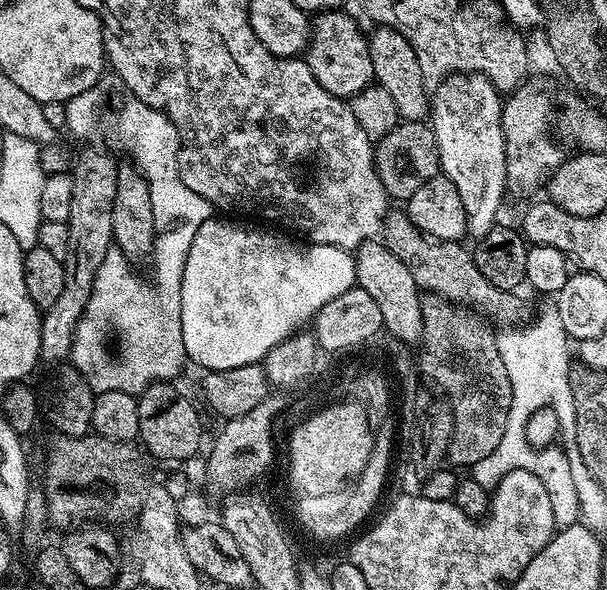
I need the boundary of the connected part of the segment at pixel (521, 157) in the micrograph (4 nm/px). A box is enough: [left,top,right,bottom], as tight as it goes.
[502,82,566,195]

